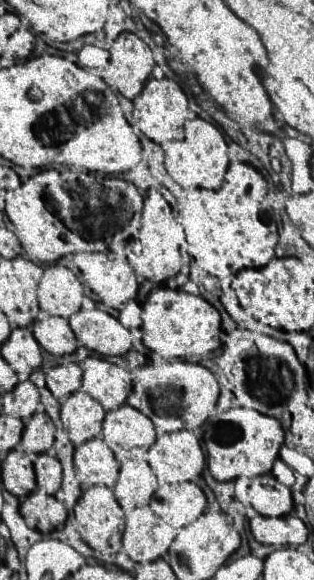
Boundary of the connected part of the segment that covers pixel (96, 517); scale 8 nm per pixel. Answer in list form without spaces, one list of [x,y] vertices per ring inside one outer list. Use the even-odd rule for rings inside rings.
[[[87,487],[75,505],[77,531],[95,551],[113,555],[121,551],[125,527],[123,511],[109,487]]]

